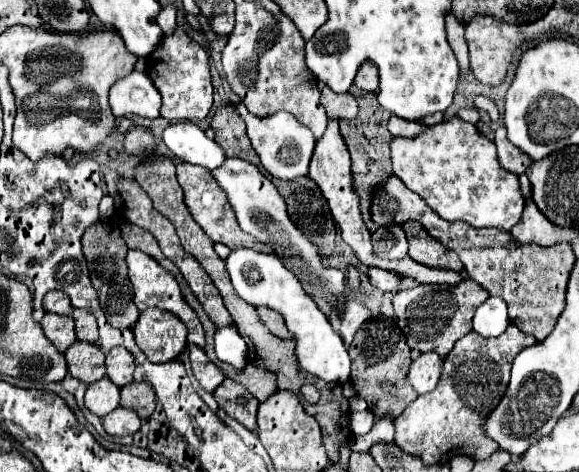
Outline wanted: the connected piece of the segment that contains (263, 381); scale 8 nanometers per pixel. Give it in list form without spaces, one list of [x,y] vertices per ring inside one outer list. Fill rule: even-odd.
[[[247,364],[239,374],[233,370],[233,368],[225,368],[223,374],[227,378],[233,378],[233,380],[239,380],[259,402],[265,402],[271,394],[277,392],[277,386],[275,386],[275,374],[273,372],[267,372],[263,368],[257,368],[253,364]]]

